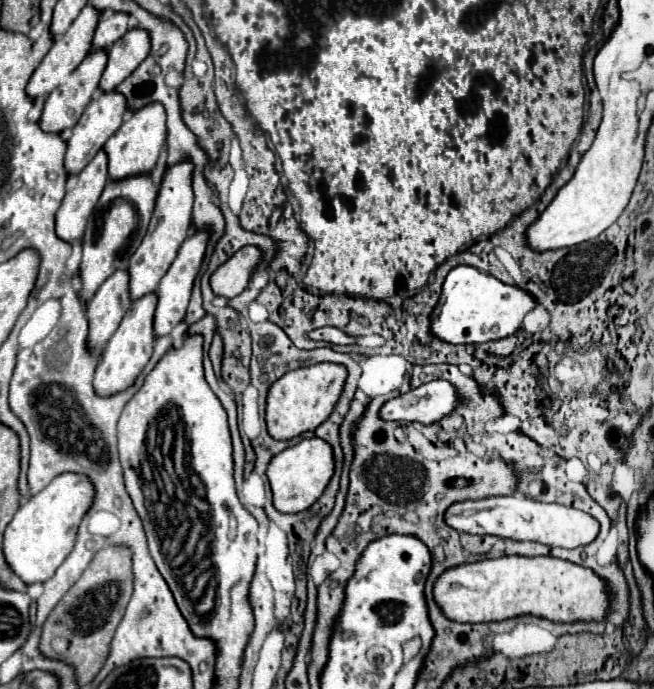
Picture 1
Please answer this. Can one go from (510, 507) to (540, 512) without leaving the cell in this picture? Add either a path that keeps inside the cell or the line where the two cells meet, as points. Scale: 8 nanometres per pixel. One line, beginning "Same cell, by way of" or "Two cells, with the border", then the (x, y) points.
Same cell, by way of (525, 508)

